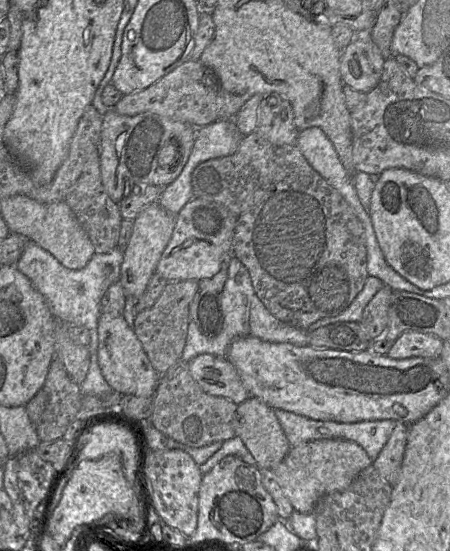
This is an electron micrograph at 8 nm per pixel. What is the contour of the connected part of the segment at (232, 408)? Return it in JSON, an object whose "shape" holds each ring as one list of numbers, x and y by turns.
{"shape":[[178,360,159,376,149,421,173,440,199,448,215,442,225,442,237,436,237,406,225,397,204,392,193,379,188,362]]}

